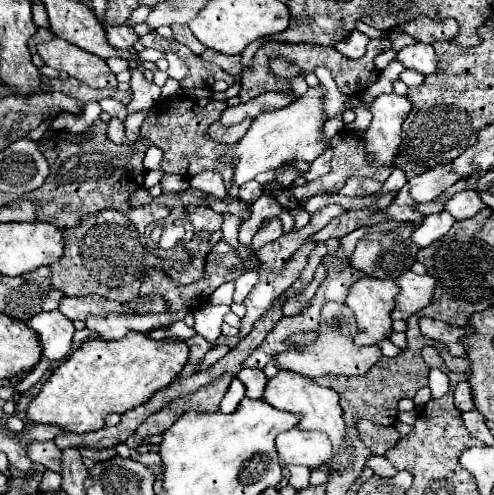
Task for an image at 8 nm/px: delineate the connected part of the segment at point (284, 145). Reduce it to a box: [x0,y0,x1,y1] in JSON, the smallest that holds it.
[218,88,328,186]

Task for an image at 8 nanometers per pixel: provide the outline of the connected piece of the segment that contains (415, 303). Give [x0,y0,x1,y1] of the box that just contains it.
[392,270,436,320]

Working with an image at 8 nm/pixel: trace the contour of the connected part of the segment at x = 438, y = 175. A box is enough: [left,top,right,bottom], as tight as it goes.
[408,164,462,202]

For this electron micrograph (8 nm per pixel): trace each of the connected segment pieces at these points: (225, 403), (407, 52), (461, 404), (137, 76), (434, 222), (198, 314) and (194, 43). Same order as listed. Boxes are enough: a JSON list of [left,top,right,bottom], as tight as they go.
[[220,378,244,414],[395,42,438,76],[454,382,474,412],[126,70,160,114],[410,212,454,248],[194,304,230,342],[172,24,204,54]]

